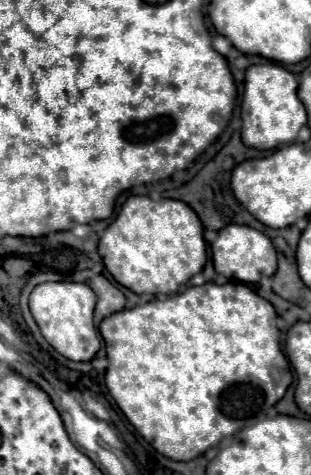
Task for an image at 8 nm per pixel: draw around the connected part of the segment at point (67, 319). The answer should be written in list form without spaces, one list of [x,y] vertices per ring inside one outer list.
[[[58,281],[40,283],[30,293],[30,311],[36,319],[44,339],[70,361],[92,361],[100,349],[100,339],[92,321],[96,295],[86,283]]]

